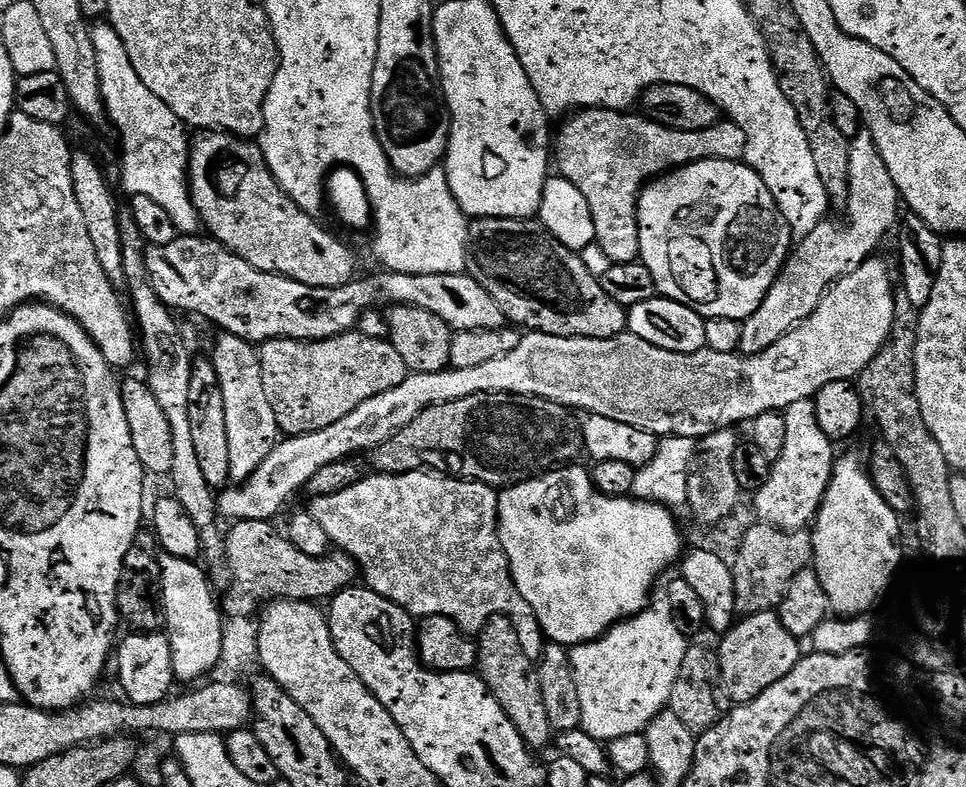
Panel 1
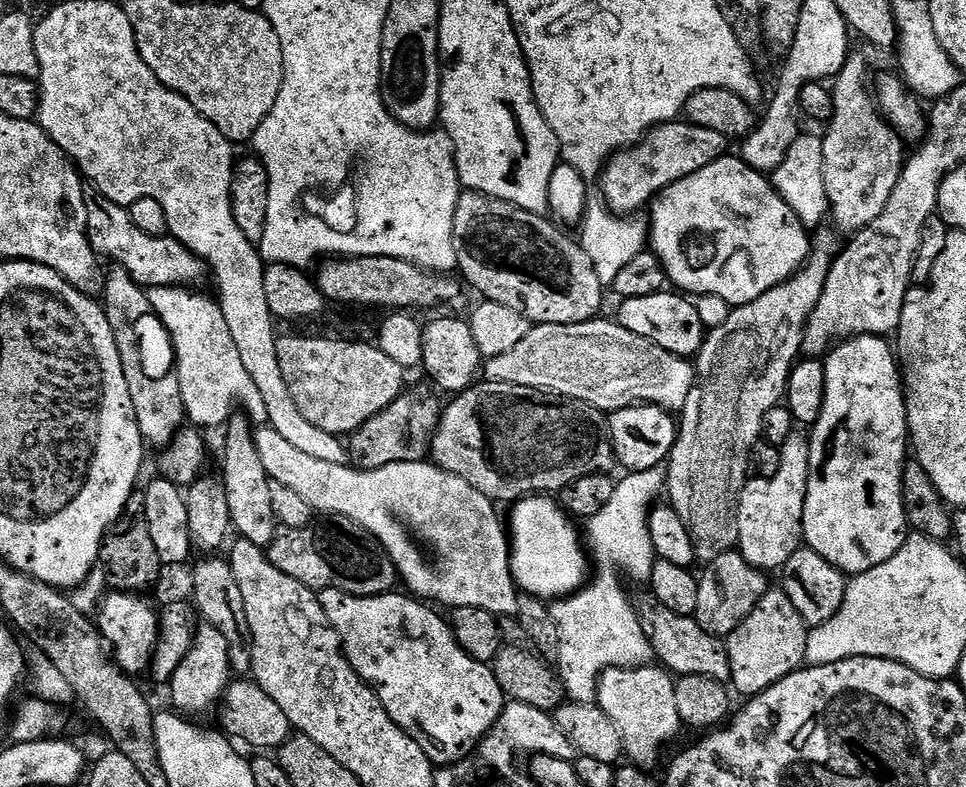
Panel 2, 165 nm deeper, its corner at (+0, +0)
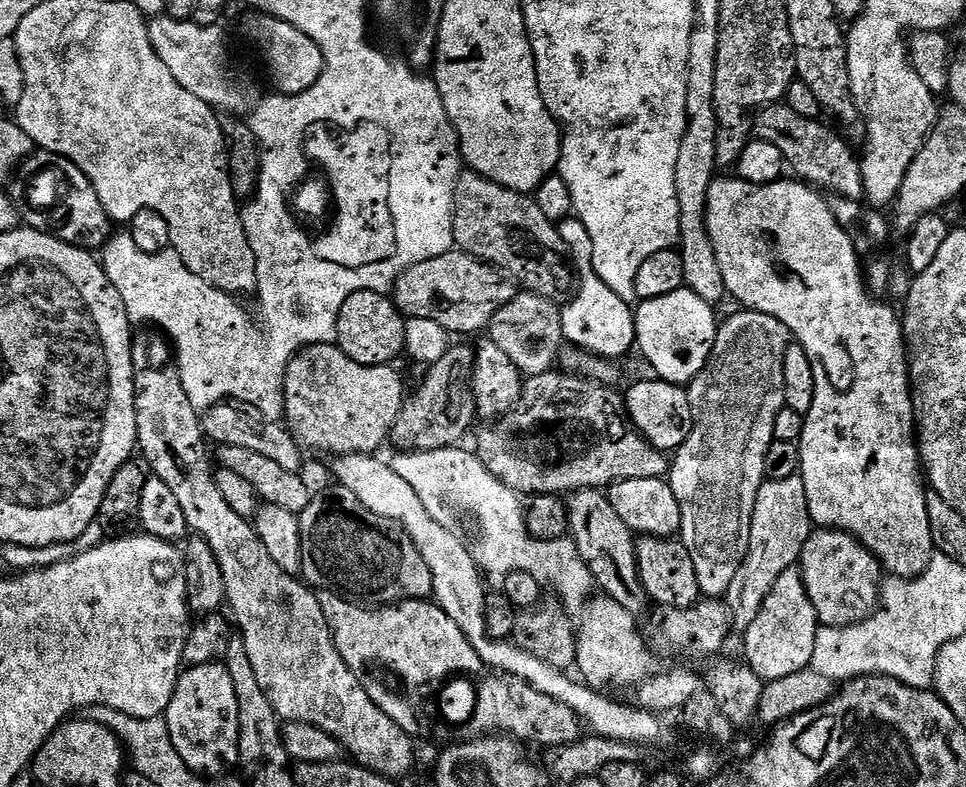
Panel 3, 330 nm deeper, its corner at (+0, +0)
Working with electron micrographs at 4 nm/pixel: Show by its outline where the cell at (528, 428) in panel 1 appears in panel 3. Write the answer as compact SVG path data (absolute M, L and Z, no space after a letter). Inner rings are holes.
M560 370L543 372L537 376L529 376L524 380L524 389L520 395L520 400L516 403L512 411L507 412L499 420L495 421L480 436L480 448L478 447L478 455L480 461L484 463L486 468L490 470L490 474L494 474L494 478L498 478L510 490L514 490L521 497L533 498L542 495L571 494L582 488L595 488L597 490L607 489L609 486L629 480L630 478L658 478L665 479L670 472L670 460L663 452L653 446L641 432L636 429L634 422L628 417L628 405L625 397L616 393L615 387L598 384L594 380L587 379L575 374L565 374Z

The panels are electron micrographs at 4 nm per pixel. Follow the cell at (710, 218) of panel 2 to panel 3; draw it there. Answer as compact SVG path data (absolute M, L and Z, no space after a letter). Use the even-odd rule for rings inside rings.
M717 178L712 181L710 186L710 194L708 195L708 233L712 239L712 245L714 246L714 254L718 258L718 270L722 270L722 282L726 282L726 290L728 296L731 299L736 299L741 309L749 312L761 312L762 314L770 314L774 318L778 318L778 322L782 322L787 326L791 339L802 346L802 350L806 350L806 358L810 358L810 366L814 366L814 402L810 406L807 416L804 417L804 429L799 438L800 446L800 470L799 475L802 478L802 482L806 486L806 502L808 503L808 509L810 510L810 518L813 525L822 528L836 528L840 532L850 534L858 542L862 542L862 546L866 546L872 552L873 556L876 556L880 560L881 569L889 577L899 578L902 580L913 580L914 577L920 576L930 566L934 555L934 545L932 543L932 535L930 534L930 514L928 513L928 507L926 506L926 498L928 492L926 491L925 481L922 479L922 461L920 458L920 450L918 447L918 433L916 430L916 414L912 410L912 386L910 383L910 377L908 375L908 353L906 351L906 345L904 343L904 329L902 327L901 317L888 304L883 304L883 299L877 298L870 291L867 283L865 273L862 271L862 264L860 268L860 259L862 259L861 253L856 249L856 243L851 240L846 230L842 230L842 226L838 222L838 218L834 218L832 213L832 205L815 187L809 186L807 183L801 182L799 179L781 178L774 181L772 184L766 185L754 185L748 184L746 181L739 178L733 178L733 180L723 180L723 178Z

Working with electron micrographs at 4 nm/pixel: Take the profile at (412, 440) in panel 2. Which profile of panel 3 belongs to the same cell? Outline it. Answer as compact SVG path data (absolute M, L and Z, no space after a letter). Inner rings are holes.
M468 342L456 343L449 346L446 354L442 354L442 358L438 358L438 362L431 364L425 371L428 373L425 374L424 381L417 386L416 393L413 396L411 393L405 399L396 419L396 425L392 427L390 437L391 443L397 444L397 449L405 452L433 452L443 448L455 448L463 441L460 439L471 430L472 423L478 420L476 395L472 389L472 375L476 369L476 350L471 343L469 345Z

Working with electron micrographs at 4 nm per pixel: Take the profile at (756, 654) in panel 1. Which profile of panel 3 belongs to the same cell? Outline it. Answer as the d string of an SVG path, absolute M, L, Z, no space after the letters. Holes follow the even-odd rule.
M799 567L785 570L782 578L774 582L774 590L766 594L766 602L762 602L758 618L754 618L754 622L750 622L742 634L743 659L754 670L754 674L758 674L765 682L798 674L798 670L806 670L812 663L814 638L821 627L814 602L810 602L810 594L806 594L806 582L800 577Z

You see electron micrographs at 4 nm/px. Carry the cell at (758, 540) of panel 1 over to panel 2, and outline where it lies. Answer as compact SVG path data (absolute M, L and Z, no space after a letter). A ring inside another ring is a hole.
M739 550L722 554L722 558L711 561L705 568L708 569L704 573L701 571L698 576L700 585L696 621L702 630L706 630L706 634L726 638L752 613L754 606L762 602L770 587L769 577L760 569L750 566Z

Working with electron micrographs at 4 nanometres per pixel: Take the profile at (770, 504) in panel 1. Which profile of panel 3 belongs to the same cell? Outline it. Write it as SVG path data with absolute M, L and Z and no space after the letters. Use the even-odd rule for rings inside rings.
M800 475L781 480L765 480L758 490L758 502L754 502L750 550L746 550L746 558L742 566L738 566L738 574L734 574L734 582L730 582L726 597L730 624L735 631L737 628L737 633L743 634L750 622L758 618L758 610L762 610L766 594L774 590L774 582L782 578L785 570L797 567L802 546L806 546L813 530L814 525L806 502L806 486Z

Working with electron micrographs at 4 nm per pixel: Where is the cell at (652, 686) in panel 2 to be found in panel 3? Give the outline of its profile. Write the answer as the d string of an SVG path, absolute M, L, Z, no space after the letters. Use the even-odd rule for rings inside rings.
M600 594L589 599L582 615L584 621L579 621L576 636L576 663L583 683L597 690L608 690L611 684L639 686L657 675L656 660L636 629L634 613L618 606L614 598Z

